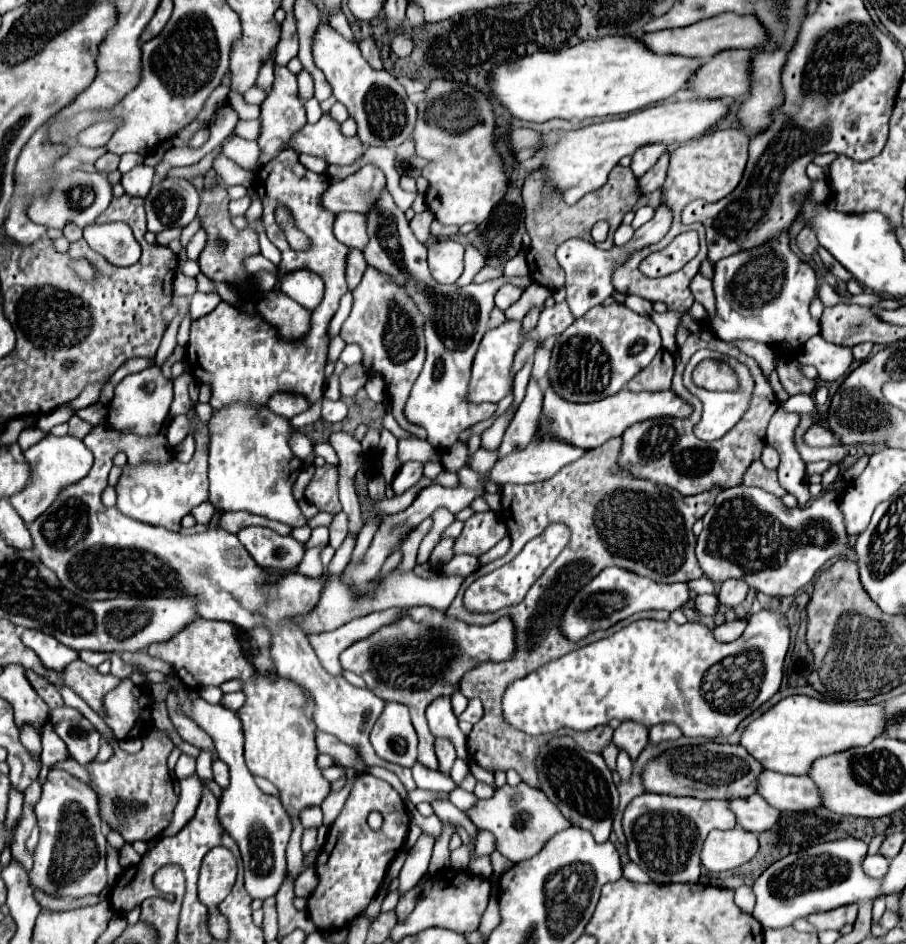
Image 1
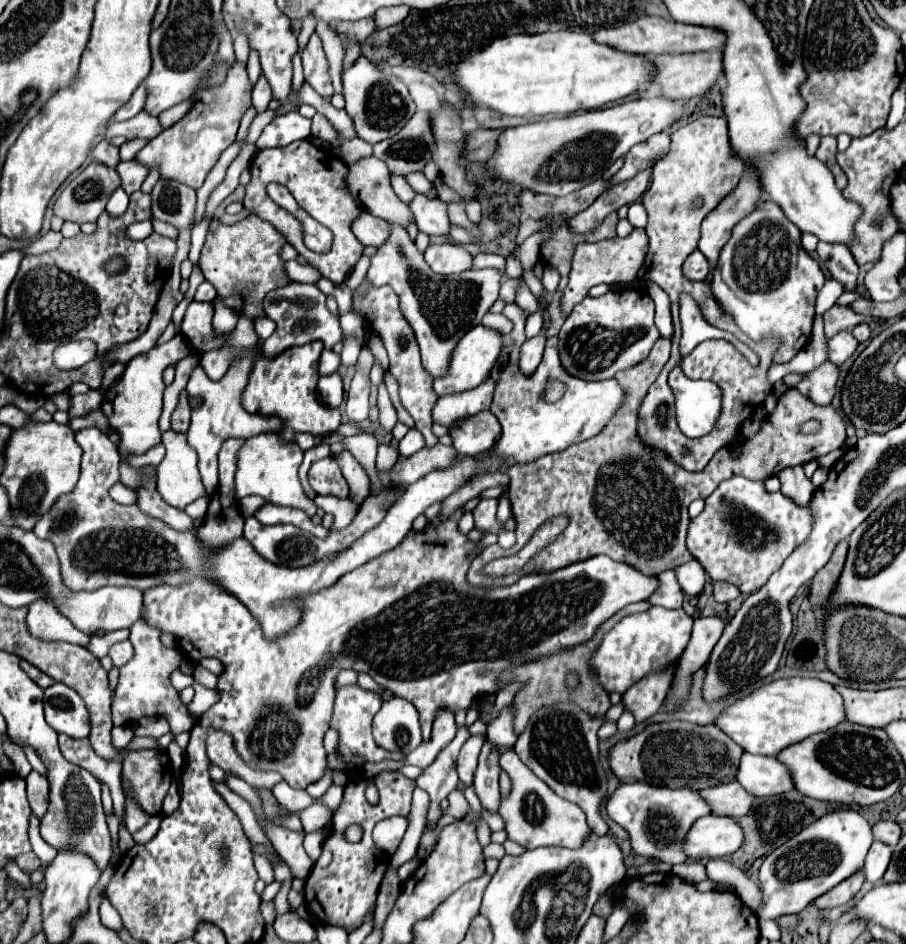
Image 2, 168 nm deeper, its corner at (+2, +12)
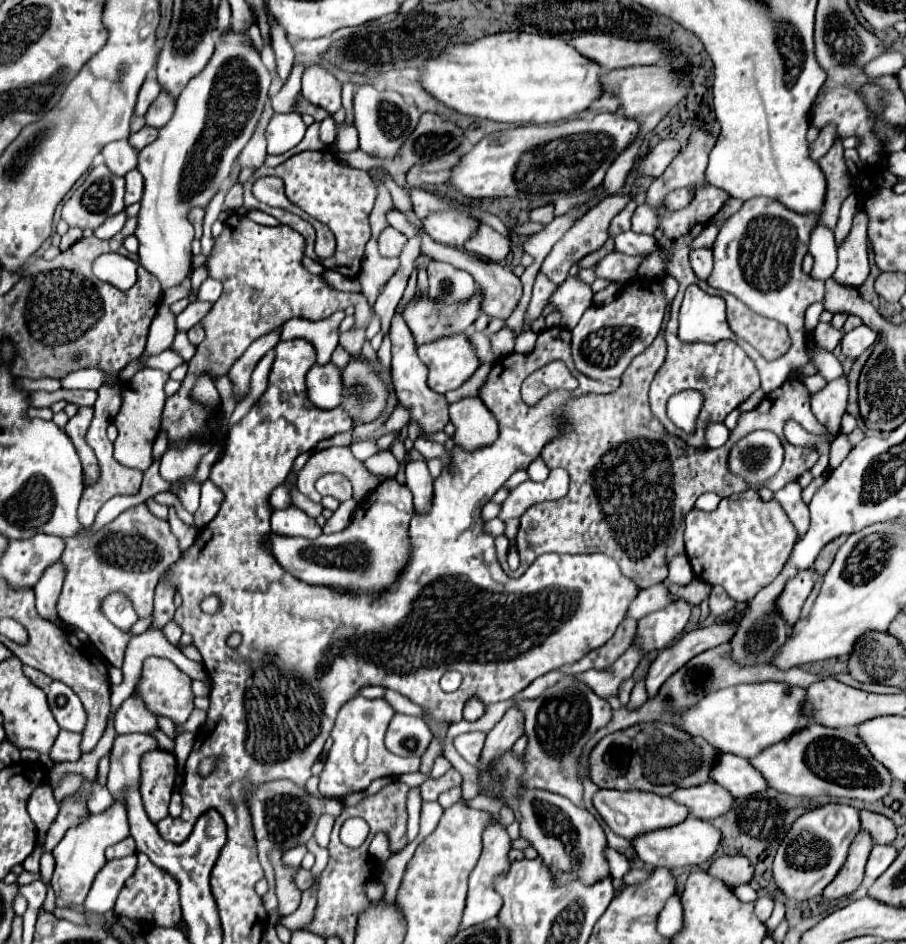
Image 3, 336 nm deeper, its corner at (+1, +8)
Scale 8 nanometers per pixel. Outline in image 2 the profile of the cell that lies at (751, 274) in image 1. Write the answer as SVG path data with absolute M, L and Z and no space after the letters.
M765 200L749 218L733 228L729 242L721 250L711 286L721 310L729 314L751 340L779 340L773 362L783 364L809 342L815 298L823 282L825 276L817 260L801 248L801 232L797 226L785 218L775 202Z

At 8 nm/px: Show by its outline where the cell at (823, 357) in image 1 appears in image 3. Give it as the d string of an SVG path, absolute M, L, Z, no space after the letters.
M862 324L862 326L854 328L852 332L844 334L844 338L840 342L842 354L848 358L858 358L866 348L870 348L876 342L876 338L878 338L878 332L874 332Z

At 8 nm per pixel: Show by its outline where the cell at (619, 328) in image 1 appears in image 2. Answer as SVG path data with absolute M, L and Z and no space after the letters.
M641 290L607 292L599 298L587 296L579 302L559 330L559 356L563 368L581 380L607 380L619 370L631 368L649 356L651 346L659 338L653 324L653 300Z

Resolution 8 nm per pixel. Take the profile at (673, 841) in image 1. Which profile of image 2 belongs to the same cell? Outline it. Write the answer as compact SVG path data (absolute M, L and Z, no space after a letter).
M645 782L621 784L607 800L609 816L629 832L631 846L635 854L645 858L657 858L667 864L687 862L683 850L685 834L691 830L693 822L701 816L707 816L709 804L691 788L667 788L667 786L649 786Z

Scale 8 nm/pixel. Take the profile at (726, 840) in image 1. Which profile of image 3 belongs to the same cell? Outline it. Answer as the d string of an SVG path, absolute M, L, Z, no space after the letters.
M686 818L686 822L680 822L678 826L668 826L666 830L654 830L650 834L640 834L638 838L630 840L630 844L634 846L638 858L654 868L666 866L666 868L680 868L680 866L696 866L706 862L708 858L714 856L718 842L720 842L720 832L698 818Z

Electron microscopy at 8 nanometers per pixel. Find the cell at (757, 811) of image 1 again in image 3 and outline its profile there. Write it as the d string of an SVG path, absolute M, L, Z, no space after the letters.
M714 782L674 790L674 794L670 798L674 802L686 806L690 816L700 818L700 820L718 818L720 814L726 814L726 810L730 810L730 806L734 802L734 798L722 786L716 786Z

